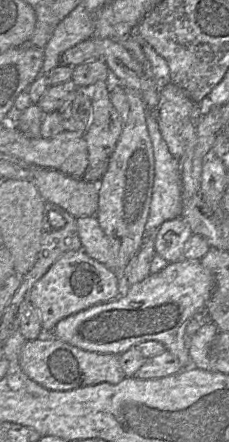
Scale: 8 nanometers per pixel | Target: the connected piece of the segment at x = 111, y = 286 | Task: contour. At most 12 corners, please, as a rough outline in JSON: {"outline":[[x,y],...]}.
{"outline":[[82,249],[33,285],[44,334],[119,298],[118,275]]}

